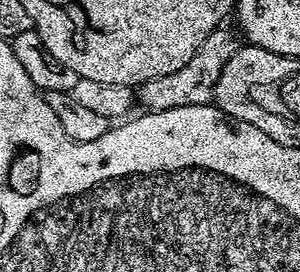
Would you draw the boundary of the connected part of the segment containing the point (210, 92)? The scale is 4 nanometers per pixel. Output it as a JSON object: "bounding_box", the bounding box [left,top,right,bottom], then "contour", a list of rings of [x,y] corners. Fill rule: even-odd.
{"bounding_box":[137,27,237,113],"contour":[[[220,27],[212,31],[201,43],[201,47],[181,67],[181,71],[173,71],[173,75],[161,75],[157,79],[149,79],[144,85],[138,86],[137,101],[144,106],[144,110],[160,113],[166,109],[176,109],[177,107],[193,107],[194,105],[212,104],[215,95],[215,84],[229,59],[235,54],[237,42],[235,37],[226,27]]]}

